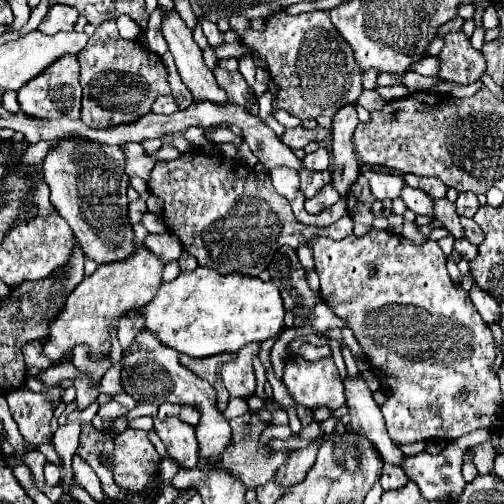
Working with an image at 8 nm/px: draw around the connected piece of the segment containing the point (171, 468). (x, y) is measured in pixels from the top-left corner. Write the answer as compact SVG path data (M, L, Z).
M163 459L159 465L159 474L166 485L170 485L171 477L177 474L179 468L173 462Z

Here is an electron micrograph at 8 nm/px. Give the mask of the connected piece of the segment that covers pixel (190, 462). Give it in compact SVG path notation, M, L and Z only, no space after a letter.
M169 417L165 421L153 419L153 429L163 441L165 449L169 455L179 459L185 469L195 467L195 451L197 451L197 441L195 441L195 429L187 423L183 423L177 417Z

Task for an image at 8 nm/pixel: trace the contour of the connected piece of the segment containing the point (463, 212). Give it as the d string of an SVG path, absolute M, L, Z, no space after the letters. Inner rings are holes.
M467 191L459 193L459 197L457 197L455 205L457 205L457 213L459 213L461 217L473 217L473 215L477 213L477 209L479 209L477 195L467 193Z

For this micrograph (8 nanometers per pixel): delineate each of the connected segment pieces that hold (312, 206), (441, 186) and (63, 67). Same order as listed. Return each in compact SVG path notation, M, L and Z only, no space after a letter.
M329 183L329 185L325 185L325 187L321 189L321 193L317 193L315 197L311 197L311 199L305 201L305 209L307 209L307 213L317 215L317 213L329 209L331 205L335 205L339 199L341 199L341 197L337 195L337 191L333 191L333 185Z
M403 175L405 183L409 187L415 187L415 189L421 189L425 191L427 195L431 195L433 199L443 199L447 195L447 187L445 183L441 183L441 179L435 179L435 177L417 177L417 175Z
M65 55L61 63L53 63L45 75L39 75L33 79L33 83L27 83L21 87L19 95L19 105L21 111L29 117L37 119L55 119L59 115L65 115L69 119L79 119L81 115L81 85L79 85L79 67L75 55Z

